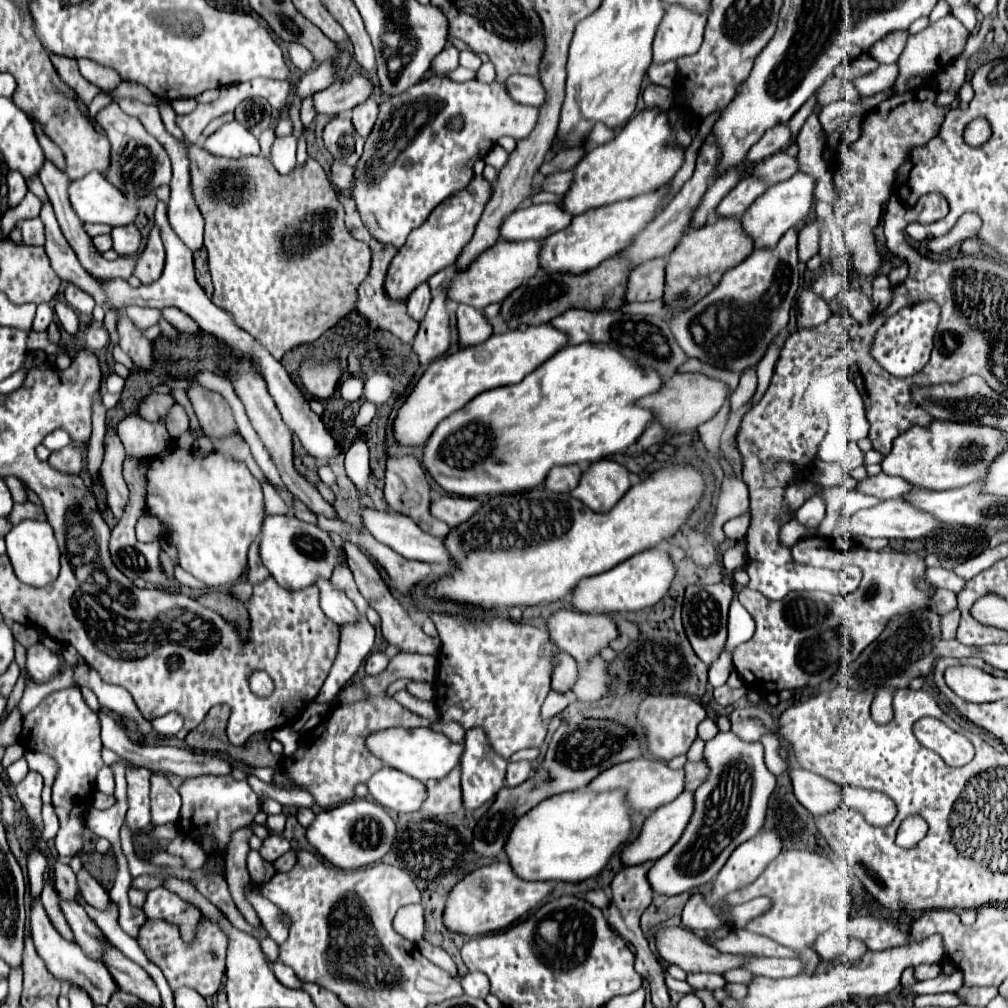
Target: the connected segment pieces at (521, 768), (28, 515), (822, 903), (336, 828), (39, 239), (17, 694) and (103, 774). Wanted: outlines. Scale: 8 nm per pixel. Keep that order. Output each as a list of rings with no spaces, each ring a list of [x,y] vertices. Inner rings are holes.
[[[516,761],[516,763],[510,763],[508,765],[508,773],[506,773],[506,785],[508,787],[514,787],[514,785],[520,785],[528,779],[528,773],[530,773],[530,761]]]
[[[26,501],[26,503],[22,503],[22,505],[14,505],[14,509],[12,509],[12,511],[10,511],[10,515],[8,515],[10,525],[18,525],[18,523],[20,523],[20,521],[24,521],[24,519],[44,521],[44,519],[46,519],[46,515],[44,515],[44,511],[36,511],[36,505],[34,505],[34,503]]]
[[[790,849],[790,851],[782,851],[750,887],[726,895],[724,903],[738,905],[760,895],[770,897],[774,901],[774,907],[768,913],[752,919],[746,925],[746,929],[764,935],[784,947],[794,949],[798,953],[798,959],[802,961],[804,967],[802,973],[812,975],[822,961],[820,955],[814,951],[816,937],[832,927],[832,919],[838,917],[848,919],[848,895],[850,895],[848,881],[842,879],[842,875],[838,873],[838,869],[830,859],[812,851]],[[832,899],[838,899],[840,903],[832,905],[830,903]]]
[[[356,799],[334,809],[326,809],[316,813],[314,823],[306,829],[308,843],[334,867],[342,869],[358,869],[372,863],[378,863],[392,847],[396,837],[396,823],[384,811],[382,805]]]
[[[40,217],[20,221],[18,227],[22,229],[22,237],[26,245],[44,245],[44,223]]]
[[[20,677],[20,679],[18,679],[18,683],[16,683],[16,687],[14,687],[14,691],[12,691],[12,695],[8,697],[8,703],[6,703],[6,711],[8,711],[8,713],[12,713],[12,709],[14,709],[14,707],[16,707],[16,703],[20,701],[22,693],[24,693],[24,679]]]
[[[102,767],[100,769],[96,785],[98,785],[98,791],[102,791],[106,795],[114,795],[114,777],[112,777],[110,767]]]

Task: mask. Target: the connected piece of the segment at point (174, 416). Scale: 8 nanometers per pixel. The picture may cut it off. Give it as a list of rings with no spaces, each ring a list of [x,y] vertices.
[[[174,403],[170,409],[168,409],[168,413],[166,413],[166,417],[164,417],[164,425],[166,425],[166,429],[170,431],[170,435],[174,437],[174,441],[176,441],[176,445],[180,445],[180,447],[186,447],[186,449],[192,449],[192,435],[190,435],[190,431],[188,431],[188,427],[190,427],[190,419],[188,419],[188,415],[186,415],[186,411],[184,411],[184,407],[180,405],[180,403]]]

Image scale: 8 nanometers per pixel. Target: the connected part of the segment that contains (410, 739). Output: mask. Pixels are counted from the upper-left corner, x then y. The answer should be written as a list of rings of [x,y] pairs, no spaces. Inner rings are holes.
[[[404,727],[382,729],[382,731],[376,731],[366,737],[366,747],[384,765],[404,771],[406,775],[410,775],[418,781],[446,777],[454,769],[454,765],[458,765],[462,753],[464,753],[462,745],[452,743],[444,733],[432,731],[430,727],[428,729],[426,727],[422,727],[422,729],[404,729]]]

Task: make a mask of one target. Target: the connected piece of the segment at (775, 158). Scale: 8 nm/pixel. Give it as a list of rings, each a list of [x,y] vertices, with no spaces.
[[[784,151],[764,159],[762,163],[758,163],[754,169],[752,169],[752,175],[762,179],[766,185],[772,183],[780,183],[780,181],[786,181],[788,177],[792,177],[794,173],[798,171],[798,161],[796,157],[788,157]]]

